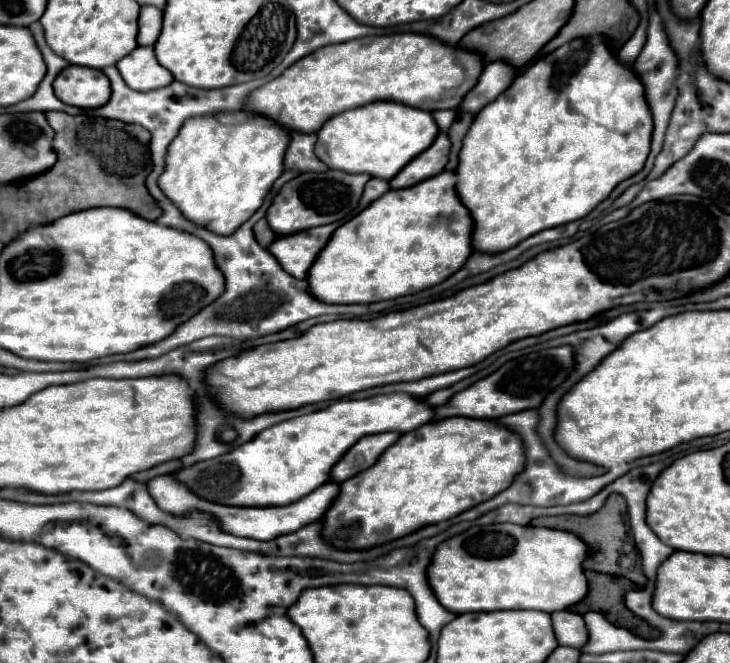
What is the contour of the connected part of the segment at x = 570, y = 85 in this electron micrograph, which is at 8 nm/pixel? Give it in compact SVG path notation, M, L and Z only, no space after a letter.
M589 35L589 37L573 39L561 45L559 49L555 49L553 53L541 57L539 61L529 65L521 75L517 75L517 79L513 81L509 89L505 89L495 101L491 101L489 105L485 105L483 111L477 113L469 133L463 139L463 147L459 153L459 165L457 165L457 191L459 191L463 205L467 205L475 221L473 249L483 251L483 253L501 253L543 229L559 227L559 225L565 225L565 223L571 223L571 221L577 221L589 215L603 199L609 197L609 193L617 187L617 183L633 177L635 173L643 169L645 159L651 151L651 135L653 135L653 115L645 99L645 87L635 75L633 67L623 65L617 59L617 55L611 53L603 35Z

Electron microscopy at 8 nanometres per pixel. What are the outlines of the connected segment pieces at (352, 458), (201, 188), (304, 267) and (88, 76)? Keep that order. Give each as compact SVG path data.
M397 431L361 437L361 441L357 441L343 455L343 459L333 467L331 479L337 481L337 483L343 483L343 481L351 479L355 473L361 473L363 469L369 469L379 459L379 455L387 447L391 447L399 437L401 437L401 433L397 433Z
M219 111L215 115L191 117L183 123L183 129L171 143L167 169L163 177L159 177L159 185L163 185L163 193L171 197L187 219L205 225L219 235L233 233L263 205L271 185L283 173L283 157L289 141L291 133L283 125L249 111Z
M321 225L303 233L277 237L269 245L269 251L277 257L277 261L289 275L305 279L307 271L311 269L313 261L317 259L319 251L327 245L335 229L337 225Z
M67 65L53 81L55 95L75 107L101 107L111 97L111 85L103 71Z

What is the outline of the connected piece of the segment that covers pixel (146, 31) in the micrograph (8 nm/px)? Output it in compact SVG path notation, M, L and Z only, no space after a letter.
M145 5L141 7L141 15L139 15L139 35L137 41L139 45L153 45L161 33L161 17L163 11L153 7L153 5Z

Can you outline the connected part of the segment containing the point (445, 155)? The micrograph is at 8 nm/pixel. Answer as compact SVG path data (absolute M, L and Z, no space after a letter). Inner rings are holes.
M441 131L429 149L419 153L409 165L405 165L403 171L399 171L391 179L391 187L393 189L411 187L411 185L415 185L415 183L419 183L427 177L433 177L433 175L441 173L443 167L449 161L449 149L451 149L449 135L445 131Z

